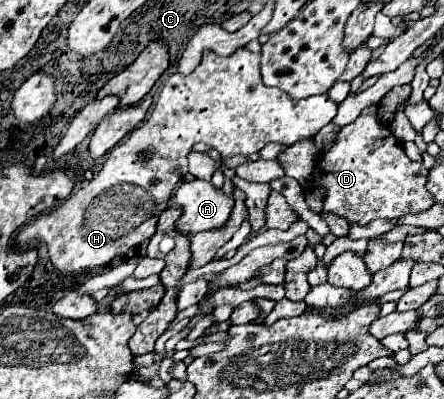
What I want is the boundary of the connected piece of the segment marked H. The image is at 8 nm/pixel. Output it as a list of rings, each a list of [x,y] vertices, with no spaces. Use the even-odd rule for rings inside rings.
[[[246,48],[236,50],[236,54],[228,58],[220,58],[216,54],[204,54],[202,62],[188,76],[176,72],[172,74],[156,100],[156,106],[150,118],[132,130],[118,146],[112,148],[110,156],[104,160],[98,176],[88,182],[88,186],[74,192],[62,206],[52,208],[50,214],[42,214],[30,224],[26,224],[18,236],[16,246],[26,246],[30,242],[46,244],[50,262],[56,272],[82,272],[98,266],[110,264],[116,256],[126,256],[130,250],[138,248],[142,242],[150,240],[156,232],[158,216],[168,208],[168,198],[174,188],[182,182],[182,176],[188,173],[188,152],[192,144],[204,142],[216,148],[222,156],[232,154],[256,154],[268,142],[278,142],[284,146],[294,144],[302,138],[312,138],[336,116],[338,104],[322,96],[308,96],[300,102],[292,102],[284,90],[268,88],[260,76],[260,54],[252,54]]]

